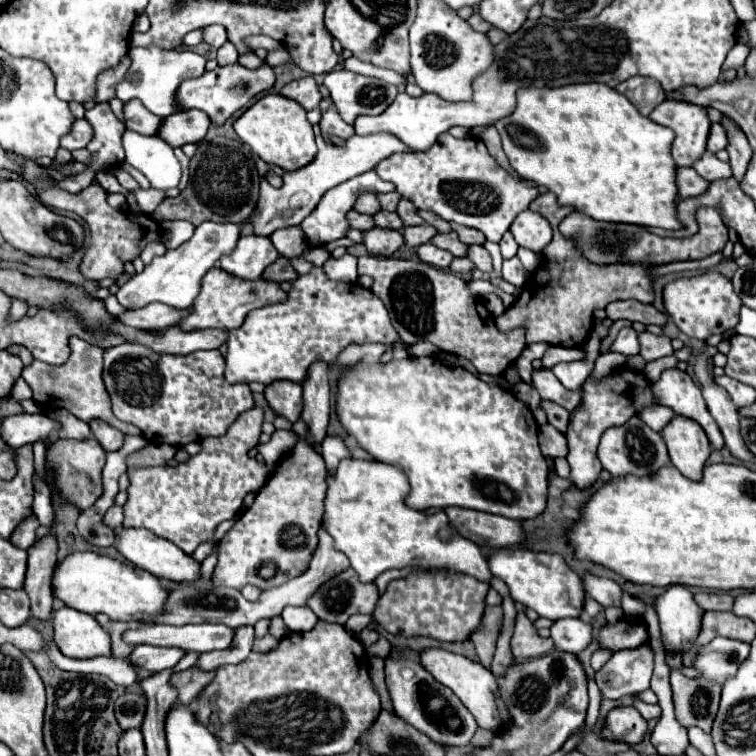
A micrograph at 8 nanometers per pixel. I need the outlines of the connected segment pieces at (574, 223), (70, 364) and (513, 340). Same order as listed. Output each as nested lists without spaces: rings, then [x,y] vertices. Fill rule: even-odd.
[[[699,209],[697,211],[699,231],[689,239],[671,239],[657,237],[637,225],[621,225],[621,223],[605,223],[595,221],[591,217],[583,217],[581,213],[571,213],[559,225],[565,237],[577,237],[577,247],[581,253],[595,263],[617,263],[617,261],[649,261],[649,263],[671,263],[671,261],[687,261],[687,259],[705,259],[713,253],[723,251],[727,243],[727,227],[721,221],[721,215],[715,209]]]
[[[71,337],[69,347],[71,347],[71,357],[61,367],[53,367],[53,365],[47,365],[47,363],[41,363],[41,361],[33,361],[29,367],[23,369],[21,377],[31,387],[33,401],[39,403],[39,405],[53,405],[49,409],[67,409],[69,413],[73,413],[81,421],[101,419],[101,421],[109,423],[111,427],[119,429],[121,433],[141,435],[141,431],[135,425],[129,425],[129,423],[119,421],[113,415],[113,411],[111,411],[109,395],[107,395],[105,385],[103,385],[103,379],[101,379],[101,371],[103,371],[103,349],[101,347],[95,347],[95,345],[89,345],[89,343],[85,343],[83,339],[77,339],[77,337]]]
[[[365,255],[365,257],[359,257],[359,275],[373,277],[375,281],[373,293],[385,303],[395,331],[409,345],[419,341],[431,341],[445,353],[453,353],[453,355],[469,359],[479,373],[489,373],[489,375],[501,375],[509,367],[509,363],[513,365],[519,353],[525,349],[525,329],[517,327],[511,331],[499,331],[493,315],[489,315],[489,311],[485,309],[485,301],[469,291],[469,285],[465,279],[453,273],[447,273],[443,269],[431,267],[421,261]]]

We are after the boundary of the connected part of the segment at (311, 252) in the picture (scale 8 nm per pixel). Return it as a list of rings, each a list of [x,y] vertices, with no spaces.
[[[325,247],[306,248],[303,257],[314,266],[321,267],[330,257],[330,252]]]

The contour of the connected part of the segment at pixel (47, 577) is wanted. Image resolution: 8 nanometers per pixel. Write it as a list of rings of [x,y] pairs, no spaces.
[[[47,535],[39,539],[33,547],[29,547],[29,561],[23,589],[31,599],[31,617],[37,621],[49,621],[53,611],[53,595],[51,595],[51,575],[57,563],[57,537]]]

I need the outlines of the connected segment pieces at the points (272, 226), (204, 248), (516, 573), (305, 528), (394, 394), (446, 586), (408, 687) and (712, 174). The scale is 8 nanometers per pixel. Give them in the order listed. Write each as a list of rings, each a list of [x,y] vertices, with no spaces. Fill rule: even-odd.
[[[371,133],[371,135],[353,135],[349,137],[343,145],[335,145],[335,143],[327,143],[321,135],[317,137],[317,157],[313,163],[305,165],[299,171],[291,171],[283,175],[283,187],[281,189],[273,189],[264,177],[260,177],[261,195],[259,195],[259,205],[257,205],[257,213],[251,219],[253,225],[253,235],[261,235],[261,237],[269,237],[273,231],[277,229],[285,229],[291,225],[299,225],[319,203],[319,199],[323,197],[325,191],[333,189],[335,185],[361,175],[365,171],[371,171],[379,161],[383,161],[385,157],[391,157],[393,153],[411,153],[413,149],[405,147],[405,143],[401,143],[397,137],[393,137],[391,133]]]
[[[201,223],[187,243],[173,251],[167,251],[163,257],[155,257],[149,265],[145,265],[141,273],[133,275],[125,285],[121,285],[121,289],[117,291],[117,301],[125,309],[141,309],[153,301],[163,301],[173,309],[189,309],[189,305],[193,305],[193,299],[199,293],[201,277],[219,261],[221,255],[231,253],[237,245],[239,229],[241,225],[231,223]]]
[[[495,549],[489,555],[489,569],[495,577],[507,583],[513,601],[537,611],[539,617],[563,619],[579,617],[583,613],[585,591],[581,587],[581,579],[565,565],[561,555],[537,553],[529,549]]]
[[[301,439],[291,453],[279,461],[271,479],[259,489],[255,503],[241,513],[239,521],[219,541],[213,583],[217,587],[233,589],[241,589],[245,585],[271,589],[305,573],[317,547],[317,531],[321,527],[327,489],[325,479],[327,471],[323,457]],[[267,561],[277,563],[277,573],[271,579],[263,579],[259,575],[261,565]]]
[[[405,357],[401,361],[389,361],[387,365],[377,363],[357,363],[353,369],[345,371],[345,375],[339,379],[339,393],[337,393],[337,413],[339,419],[343,423],[343,427],[347,429],[347,433],[351,437],[357,439],[359,447],[363,447],[365,451],[369,451],[377,461],[389,463],[389,465],[397,465],[405,471],[409,483],[411,483],[411,493],[407,497],[407,505],[417,509],[417,511],[427,511],[427,509],[447,509],[447,507],[465,507],[465,509],[475,509],[475,511],[483,511],[483,513],[491,513],[491,515],[501,515],[507,519],[535,519],[539,513],[545,511],[547,505],[547,461],[543,457],[543,453],[539,451],[539,443],[537,443],[537,433],[539,433],[539,425],[533,419],[533,413],[527,411],[527,405],[521,403],[515,395],[511,395],[509,391],[503,391],[501,387],[491,387],[487,383],[483,383],[481,379],[477,379],[475,375],[471,375],[469,371],[461,369],[461,367],[447,367],[439,357]]]
[[[413,571],[407,579],[395,579],[379,597],[375,607],[375,621],[393,635],[403,637],[431,637],[441,643],[465,643],[481,627],[485,611],[487,581],[445,571]]]
[[[385,657],[385,679],[387,689],[391,693],[393,709],[395,713],[405,719],[409,725],[425,733],[437,743],[443,743],[447,747],[451,745],[469,745],[477,723],[467,711],[467,707],[453,695],[453,691],[433,679],[417,661],[401,659],[401,657]]]
[[[705,151],[693,165],[691,165],[703,179],[711,181],[719,181],[719,179],[729,179],[731,177],[731,165],[725,161],[719,161],[715,157],[715,153]]]

